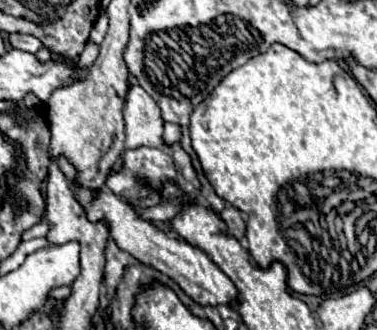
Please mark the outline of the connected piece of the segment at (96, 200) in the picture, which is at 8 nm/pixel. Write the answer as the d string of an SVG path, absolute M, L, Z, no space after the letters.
M76 188L76 196L80 198L82 206L88 212L90 220L106 220L110 238L126 252L136 256L142 264L150 264L152 268L160 270L162 274L170 276L188 296L192 296L198 304L202 306L218 306L226 304L230 306L238 298L238 290L232 284L232 280L198 248L190 246L188 242L182 242L178 238L170 238L156 226L152 226L148 220L142 220L128 204L124 204L116 194L102 190L98 194L86 190L86 188Z

